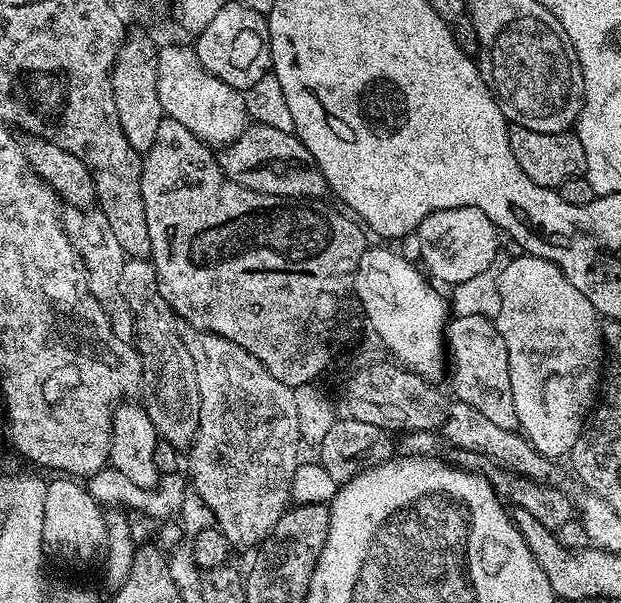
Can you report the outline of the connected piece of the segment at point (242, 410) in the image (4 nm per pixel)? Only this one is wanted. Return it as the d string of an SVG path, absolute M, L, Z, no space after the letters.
M184 326L182 332L185 349L189 349L189 357L193 357L193 373L197 373L197 393L199 394L199 430L196 431L195 437L191 441L189 448L191 456L188 459L186 456L185 471L187 467L188 473L191 474L191 483L195 486L192 487L194 494L198 495L199 500L210 509L214 526L219 528L219 531L227 538L230 546L235 549L237 547L258 548L265 536L273 529L273 525L277 525L277 521L287 510L291 499L293 473L299 468L301 462L301 456L299 456L301 436L299 433L298 402L295 400L295 391L289 385L277 381L277 377L273 377L273 373L269 373L269 369L265 369L265 365L261 365L261 361L257 361L257 357L253 357L253 353L241 349L241 345L237 345L220 335L215 335L211 331L199 331L195 327Z

